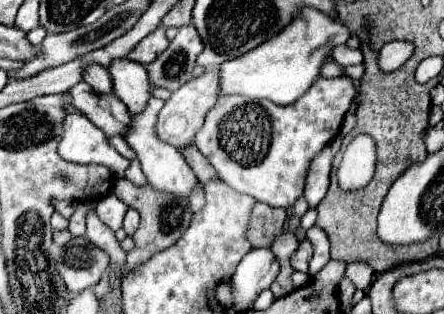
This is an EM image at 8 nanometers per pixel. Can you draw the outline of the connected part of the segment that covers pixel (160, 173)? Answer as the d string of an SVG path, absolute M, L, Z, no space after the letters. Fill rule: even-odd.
M150 98L146 108L138 114L130 114L132 116L132 124L130 128L124 132L124 140L130 144L130 148L136 152L140 164L142 164L142 172L146 174L148 178L148 184L152 184L154 188L160 188L162 192L168 192L168 194L174 194L174 196L188 196L192 192L192 188L198 184L192 168L186 164L184 156L180 154L178 148L170 146L170 144L164 144L158 136L156 136L156 118L158 118L158 112L160 108L164 106L162 100L158 98Z

